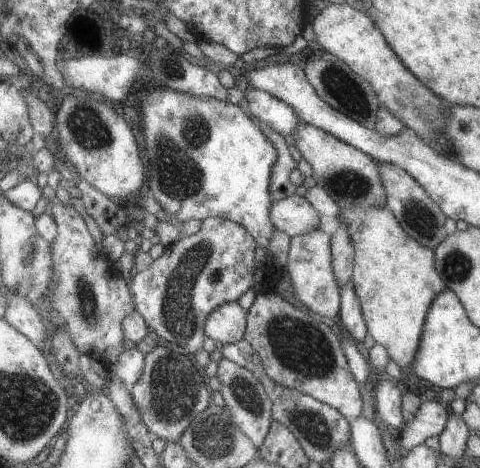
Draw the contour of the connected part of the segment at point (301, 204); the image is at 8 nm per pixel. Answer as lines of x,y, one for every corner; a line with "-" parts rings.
292,194
282,200
273,201
268,216
274,229
293,237
317,228
320,213
303,196

